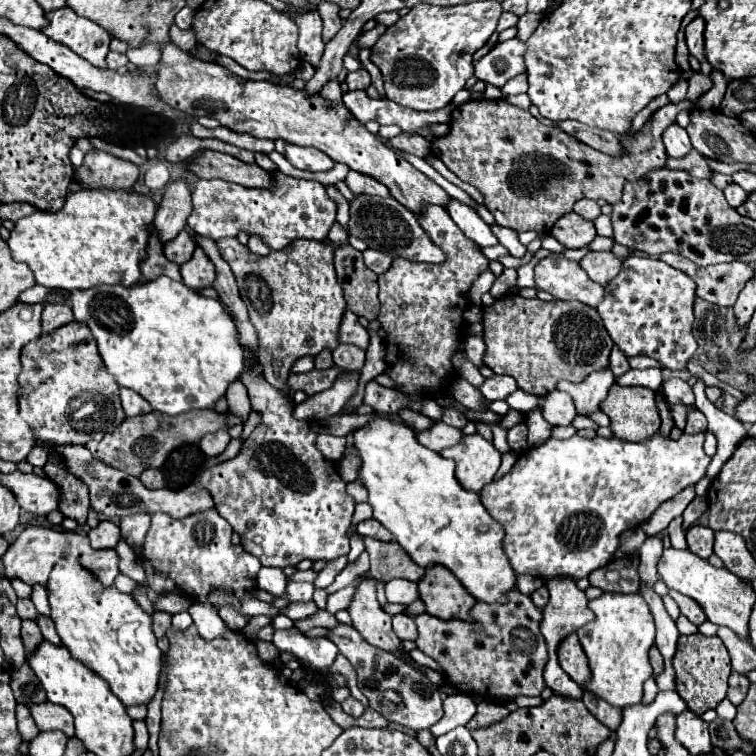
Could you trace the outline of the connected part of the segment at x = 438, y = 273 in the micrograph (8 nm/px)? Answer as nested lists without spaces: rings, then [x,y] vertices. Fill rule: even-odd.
[[[428,205],[424,213],[418,217],[420,225],[432,237],[440,249],[446,253],[446,263],[414,263],[404,259],[394,259],[392,267],[378,275],[380,285],[380,323],[388,333],[386,343],[386,375],[390,375],[404,393],[426,393],[438,395],[438,391],[448,389],[448,381],[452,377],[450,357],[460,343],[460,333],[464,329],[464,351],[466,357],[474,365],[482,365],[484,355],[484,339],[482,335],[466,335],[466,323],[462,321],[462,313],[468,307],[466,291],[472,281],[488,269],[488,259],[478,251],[478,245],[462,235],[458,225],[452,221],[448,211],[440,205]]]

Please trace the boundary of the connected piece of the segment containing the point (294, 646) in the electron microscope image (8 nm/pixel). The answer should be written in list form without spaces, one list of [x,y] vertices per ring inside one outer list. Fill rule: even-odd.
[[[276,629],[272,643],[280,649],[280,651],[290,651],[294,655],[298,655],[302,661],[308,661],[312,665],[312,669],[326,669],[332,665],[332,661],[338,655],[336,645],[326,639],[326,637],[318,637],[318,639],[308,639],[304,637],[298,629]]]

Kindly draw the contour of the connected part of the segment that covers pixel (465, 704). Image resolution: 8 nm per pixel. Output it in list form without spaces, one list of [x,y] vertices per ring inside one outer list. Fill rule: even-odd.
[[[464,693],[448,695],[444,699],[444,717],[442,717],[442,721],[438,721],[430,729],[432,737],[440,737],[440,735],[452,731],[454,727],[466,725],[474,717],[474,713],[476,713],[476,705],[468,695],[464,695]]]

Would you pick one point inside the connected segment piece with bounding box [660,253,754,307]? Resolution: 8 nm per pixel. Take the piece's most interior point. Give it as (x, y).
(720, 284)

